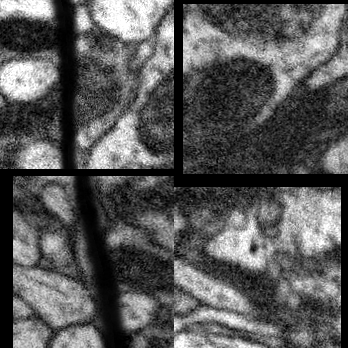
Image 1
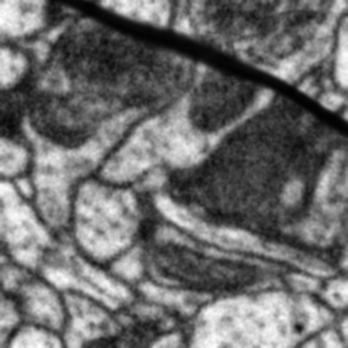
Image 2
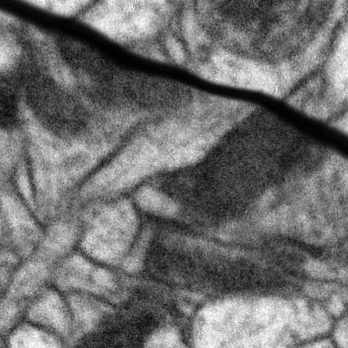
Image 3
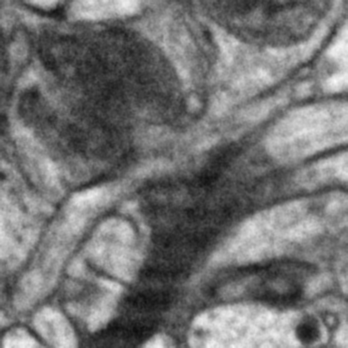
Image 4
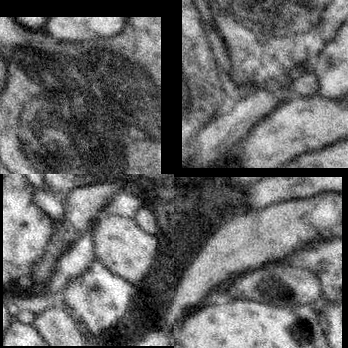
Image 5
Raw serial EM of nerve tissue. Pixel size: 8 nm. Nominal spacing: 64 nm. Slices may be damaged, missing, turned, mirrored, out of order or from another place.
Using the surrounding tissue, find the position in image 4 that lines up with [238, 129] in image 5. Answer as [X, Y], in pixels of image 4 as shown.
[231, 136]

